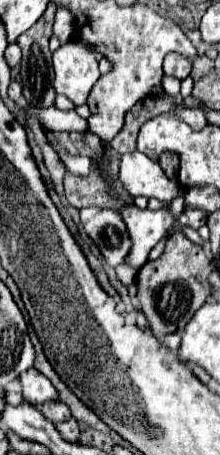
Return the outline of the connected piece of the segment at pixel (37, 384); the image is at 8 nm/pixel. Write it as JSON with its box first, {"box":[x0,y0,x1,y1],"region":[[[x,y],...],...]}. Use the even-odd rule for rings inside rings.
{"box":[21,368,57,406],"region":[[[35,368],[21,374],[21,384],[23,384],[25,402],[41,406],[43,402],[57,400],[57,390],[53,388],[53,384],[43,374],[39,374]]]}

